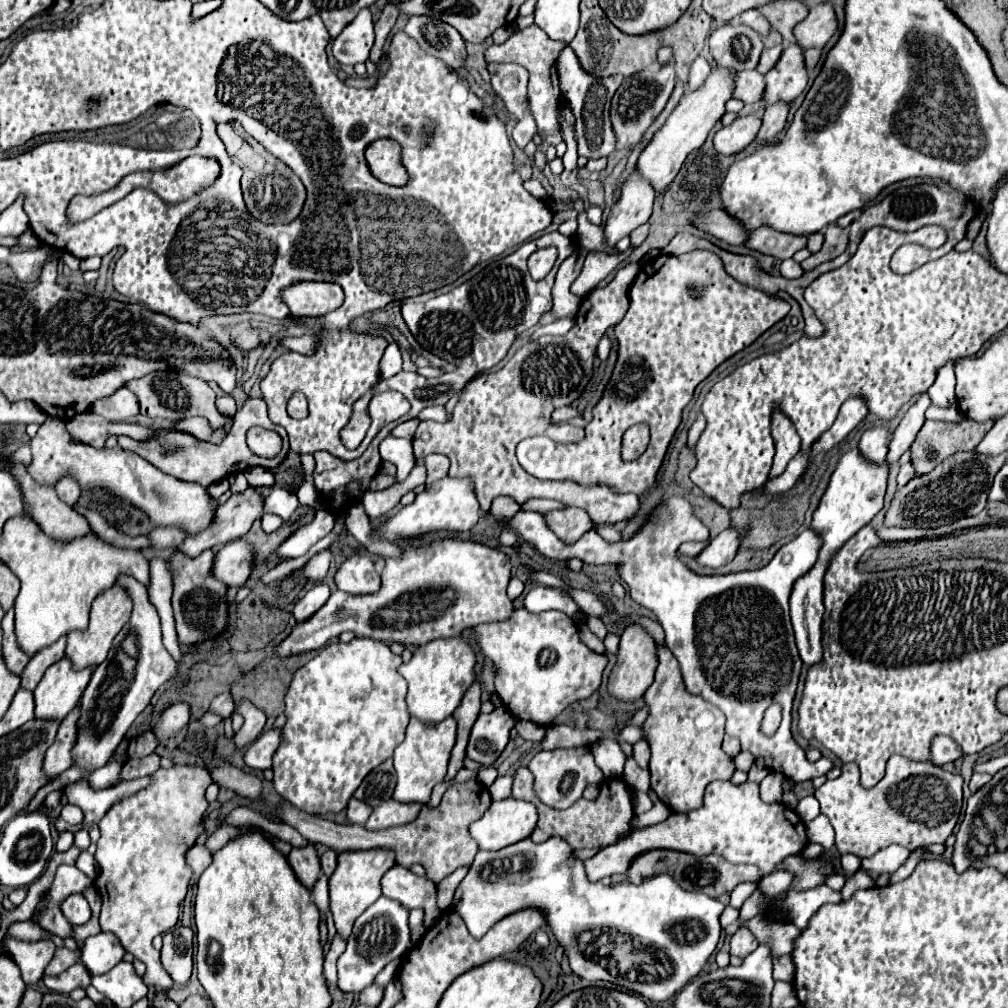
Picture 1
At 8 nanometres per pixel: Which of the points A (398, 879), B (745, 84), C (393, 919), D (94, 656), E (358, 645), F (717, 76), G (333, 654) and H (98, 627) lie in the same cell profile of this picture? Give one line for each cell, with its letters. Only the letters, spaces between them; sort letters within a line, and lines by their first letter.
A
B
C
D H
E G
F

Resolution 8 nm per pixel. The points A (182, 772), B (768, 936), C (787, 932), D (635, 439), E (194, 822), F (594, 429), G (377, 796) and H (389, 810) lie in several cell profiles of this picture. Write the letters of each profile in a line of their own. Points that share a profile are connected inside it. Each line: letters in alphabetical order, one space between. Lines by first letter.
A E
B C
D
F
G
H

